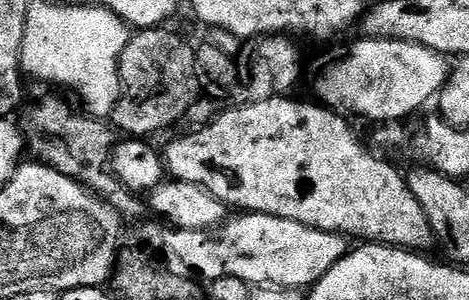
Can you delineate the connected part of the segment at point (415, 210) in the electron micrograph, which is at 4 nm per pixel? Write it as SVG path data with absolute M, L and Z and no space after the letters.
M277 97L257 103L245 102L244 107L233 111L221 110L211 123L197 126L189 135L180 135L168 148L163 148L167 174L172 179L202 185L228 209L240 207L236 209L244 213L282 217L314 229L337 231L345 237L357 235L360 241L379 241L389 247L427 252L427 247L434 243L430 221L408 188L402 171L400 175L398 168L367 151L343 114L316 101L295 103L294 100Z

